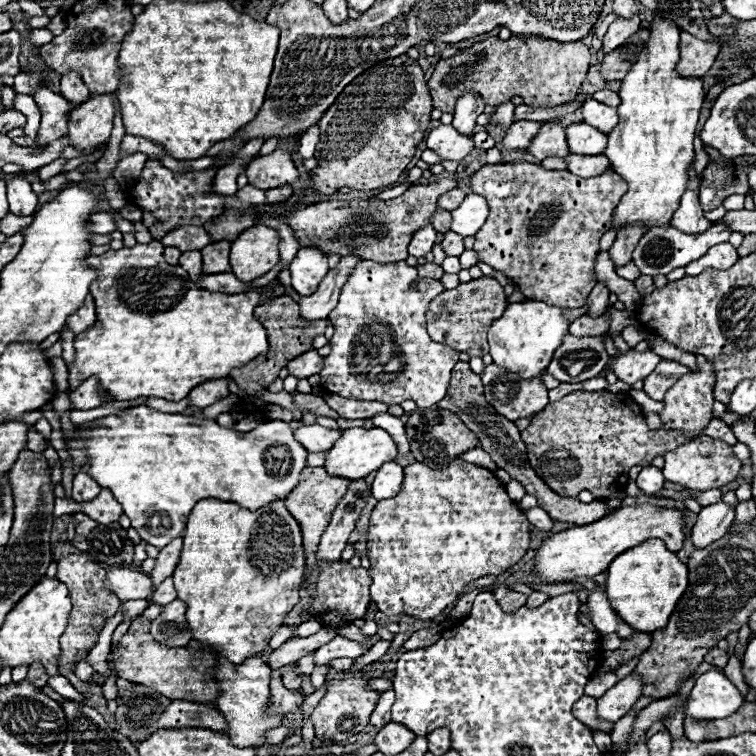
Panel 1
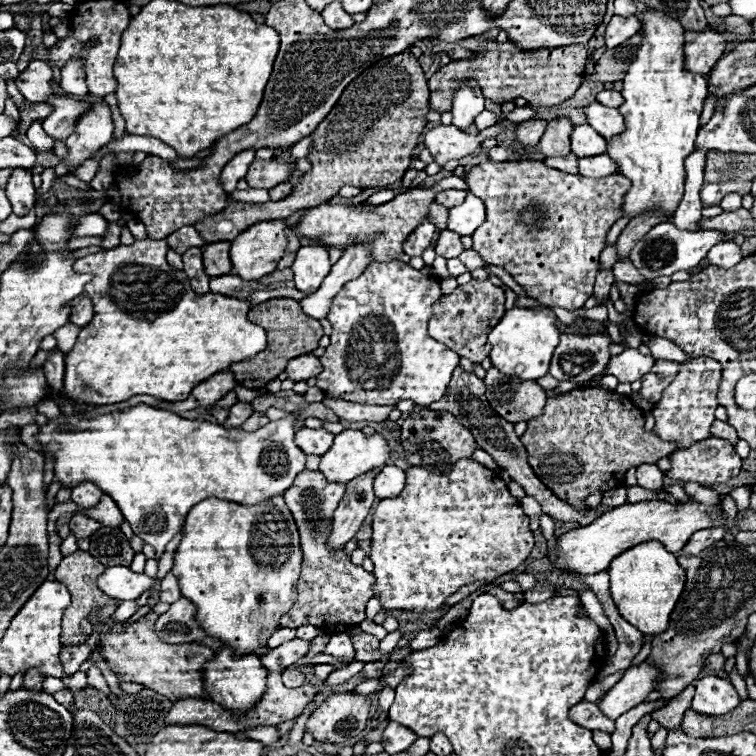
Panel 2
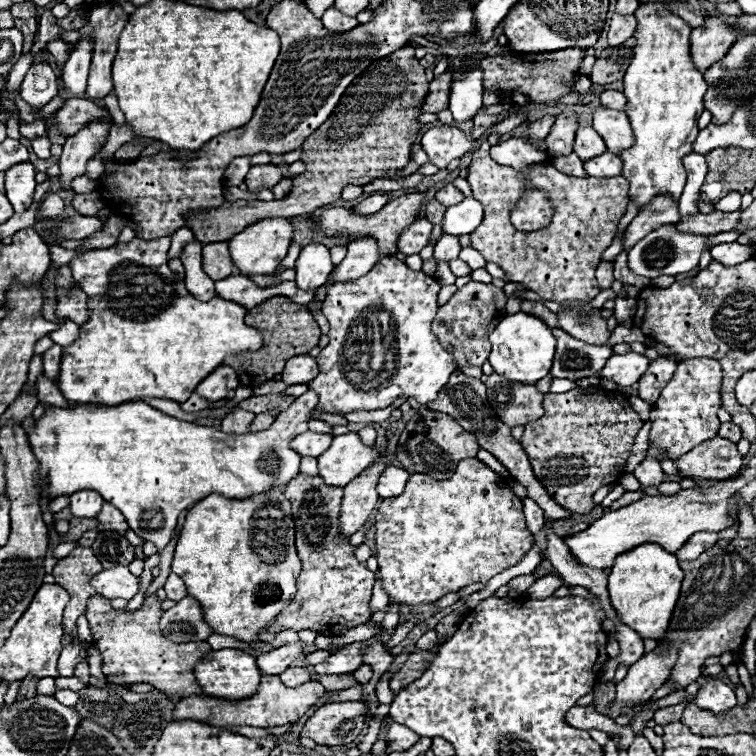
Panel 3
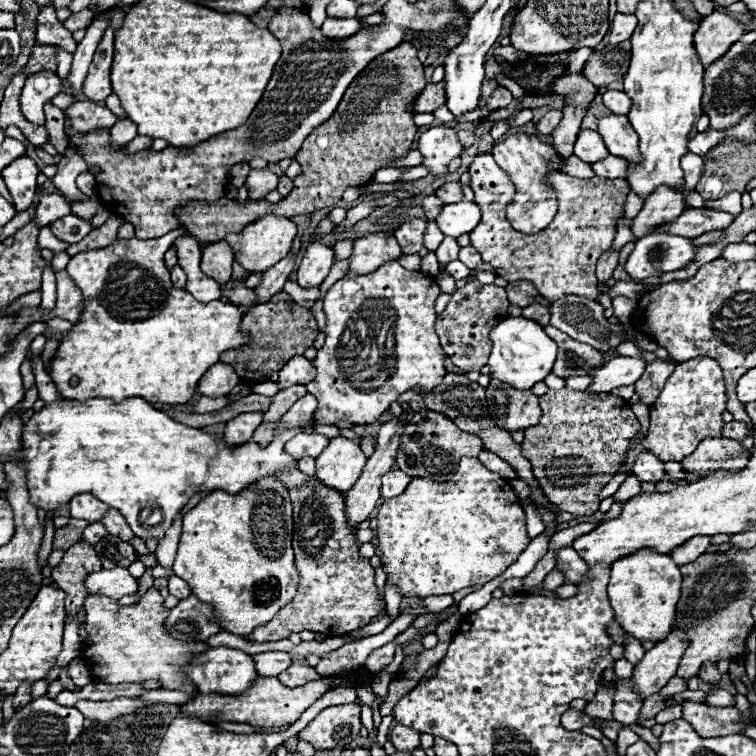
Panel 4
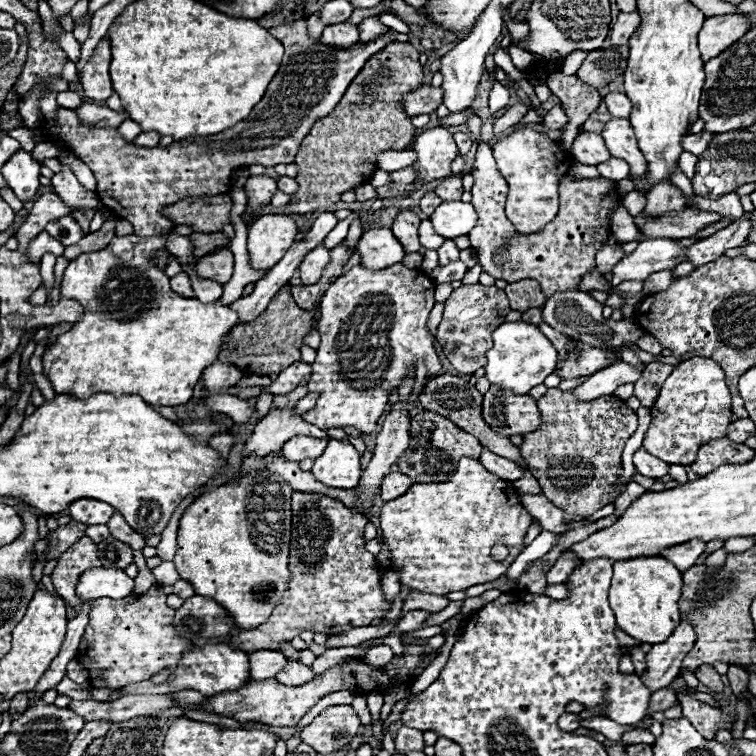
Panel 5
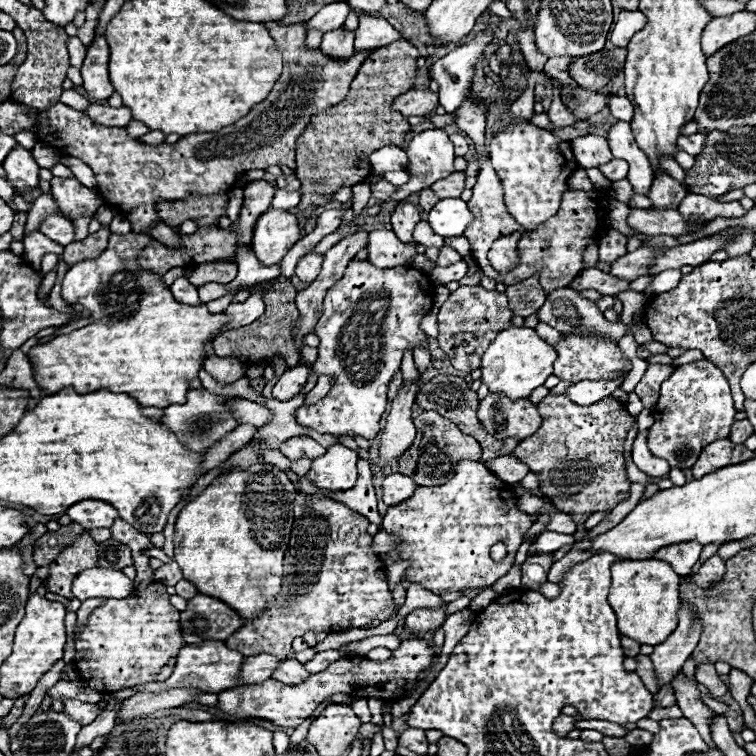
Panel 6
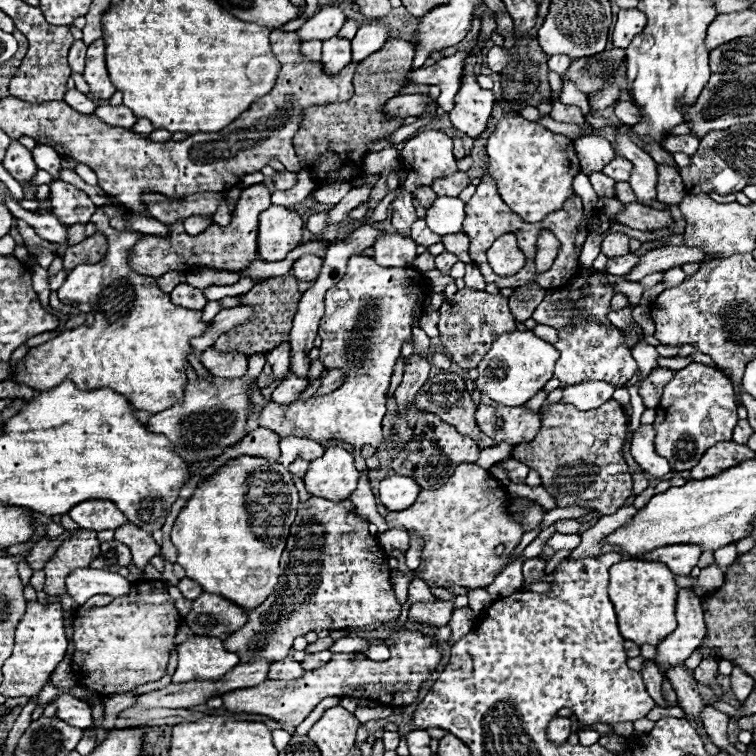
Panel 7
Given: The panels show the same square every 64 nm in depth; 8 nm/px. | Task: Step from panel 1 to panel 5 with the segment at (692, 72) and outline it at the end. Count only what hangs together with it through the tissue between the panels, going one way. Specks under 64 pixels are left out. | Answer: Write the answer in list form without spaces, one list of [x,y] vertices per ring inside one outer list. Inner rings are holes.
[[[724,14],[724,16],[710,16],[704,20],[704,26],[698,34],[698,48],[702,60],[710,60],[722,54],[730,44],[742,38],[750,30],[750,24],[740,14]]]

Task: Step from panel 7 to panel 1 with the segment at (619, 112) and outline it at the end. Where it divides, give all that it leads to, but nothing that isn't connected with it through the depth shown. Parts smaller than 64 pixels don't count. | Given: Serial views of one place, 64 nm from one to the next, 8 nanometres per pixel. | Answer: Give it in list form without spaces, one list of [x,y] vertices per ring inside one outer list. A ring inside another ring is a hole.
[[[598,90],[598,92],[592,94],[592,98],[602,102],[602,104],[612,104],[612,106],[620,104],[620,96],[616,92],[612,92],[612,90]]]

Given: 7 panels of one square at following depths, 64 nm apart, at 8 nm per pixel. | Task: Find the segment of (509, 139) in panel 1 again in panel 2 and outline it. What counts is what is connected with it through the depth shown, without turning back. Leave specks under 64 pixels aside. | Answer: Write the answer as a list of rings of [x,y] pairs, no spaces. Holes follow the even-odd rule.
[[[528,120],[528,122],[520,122],[514,130],[514,142],[524,146],[524,148],[532,148],[538,144],[540,136],[546,130],[546,120]]]

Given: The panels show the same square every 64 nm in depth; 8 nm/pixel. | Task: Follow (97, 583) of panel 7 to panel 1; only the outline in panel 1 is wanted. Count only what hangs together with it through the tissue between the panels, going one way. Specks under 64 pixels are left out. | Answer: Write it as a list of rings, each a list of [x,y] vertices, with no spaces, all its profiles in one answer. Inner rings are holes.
[[[114,568],[104,580],[106,588],[112,590],[120,600],[148,598],[152,592],[152,580],[144,572],[134,572],[126,568]]]

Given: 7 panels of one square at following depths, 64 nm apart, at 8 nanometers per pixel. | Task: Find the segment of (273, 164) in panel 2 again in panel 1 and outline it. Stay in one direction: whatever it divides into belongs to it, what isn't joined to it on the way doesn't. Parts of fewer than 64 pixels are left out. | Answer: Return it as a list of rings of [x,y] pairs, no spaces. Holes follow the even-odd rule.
[[[276,148],[266,156],[254,158],[248,168],[248,182],[262,190],[278,188],[278,184],[294,184],[298,180],[298,168],[292,162],[292,152],[286,148]]]

